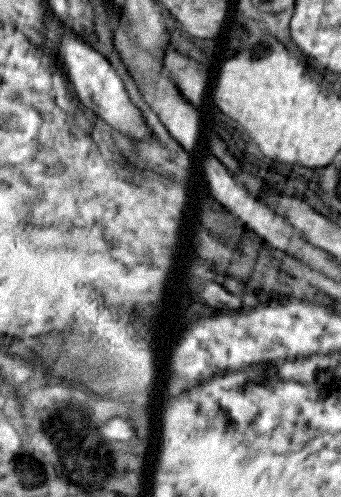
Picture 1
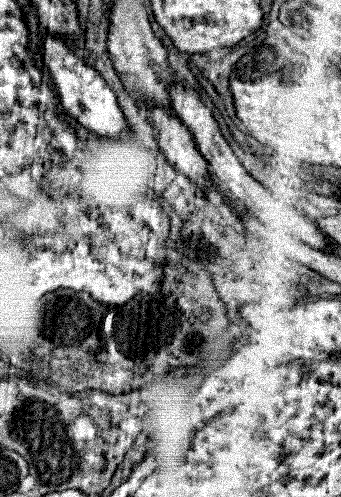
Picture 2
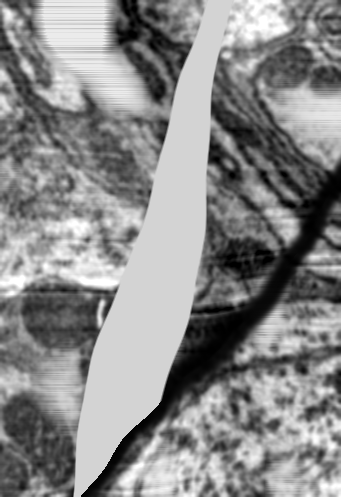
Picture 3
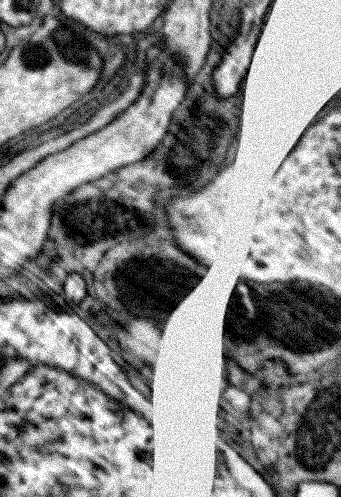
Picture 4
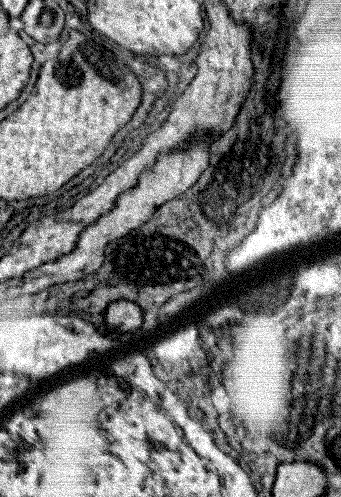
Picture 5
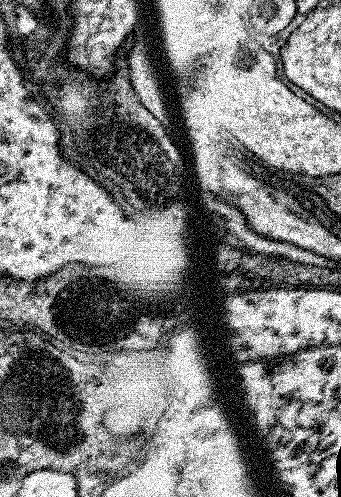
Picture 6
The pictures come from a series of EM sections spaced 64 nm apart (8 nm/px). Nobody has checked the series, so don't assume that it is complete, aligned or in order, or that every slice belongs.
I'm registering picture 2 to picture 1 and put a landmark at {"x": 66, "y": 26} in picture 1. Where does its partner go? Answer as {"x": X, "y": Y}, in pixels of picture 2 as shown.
{"x": 58, "y": 42}

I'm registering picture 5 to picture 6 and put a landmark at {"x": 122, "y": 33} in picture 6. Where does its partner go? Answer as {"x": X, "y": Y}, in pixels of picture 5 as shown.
{"x": 255, "y": 45}

